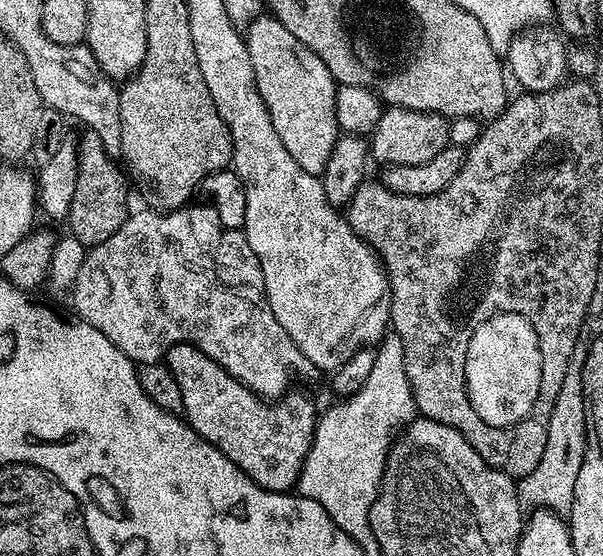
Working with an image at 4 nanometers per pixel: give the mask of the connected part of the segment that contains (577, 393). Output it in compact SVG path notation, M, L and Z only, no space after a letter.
M573 359L569 363L569 371L565 371L565 383L561 383L561 391L557 395L557 403L553 403L553 411L549 415L549 435L545 439L545 452L541 454L541 463L529 471L518 482L519 500L524 506L542 507L560 515L570 514L573 503L573 483L577 479L577 471L581 468L581 459L587 450L587 416L585 415L585 391L583 390L583 362Z

